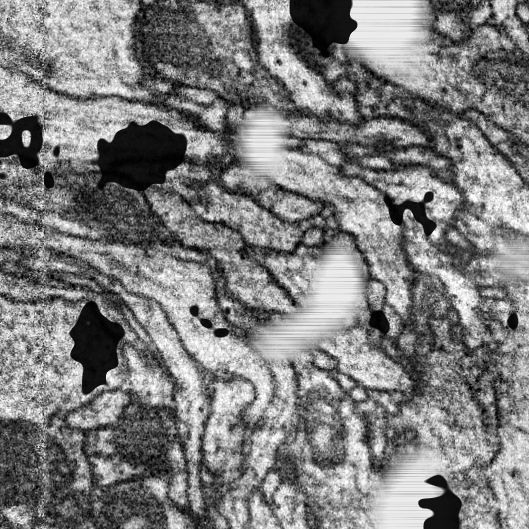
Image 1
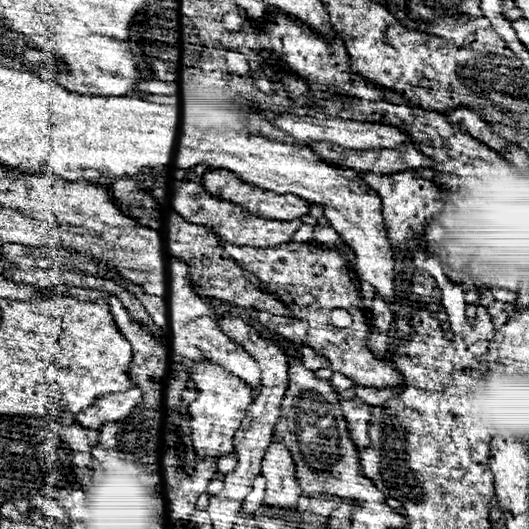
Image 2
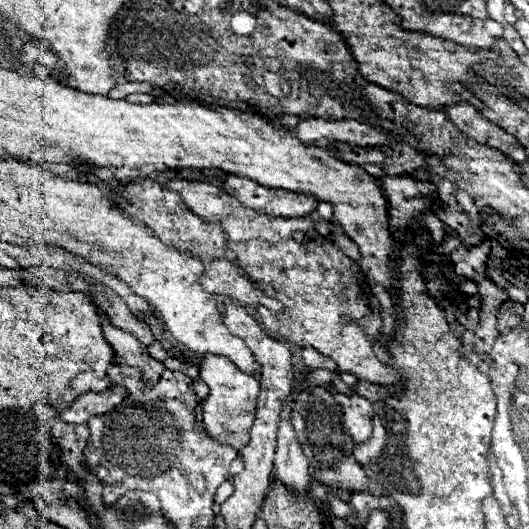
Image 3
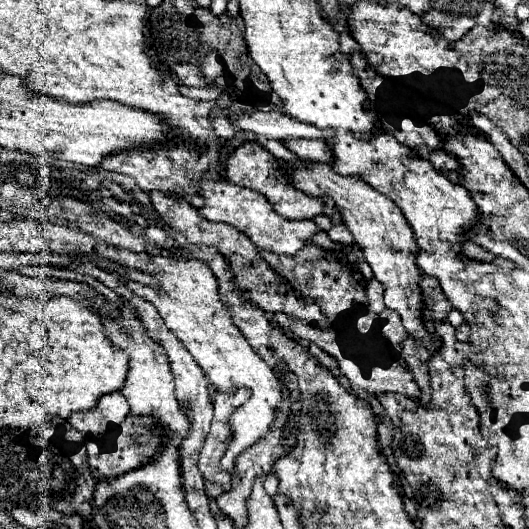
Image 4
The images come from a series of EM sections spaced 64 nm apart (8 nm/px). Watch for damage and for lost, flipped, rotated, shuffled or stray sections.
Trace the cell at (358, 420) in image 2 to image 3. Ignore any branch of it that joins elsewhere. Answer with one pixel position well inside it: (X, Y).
(357, 411)

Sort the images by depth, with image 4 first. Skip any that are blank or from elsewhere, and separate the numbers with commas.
4, 1, 2, 3

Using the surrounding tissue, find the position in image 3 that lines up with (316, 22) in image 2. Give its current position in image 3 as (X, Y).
(324, 22)

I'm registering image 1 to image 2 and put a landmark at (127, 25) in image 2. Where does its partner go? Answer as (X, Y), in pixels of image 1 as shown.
(119, 25)

